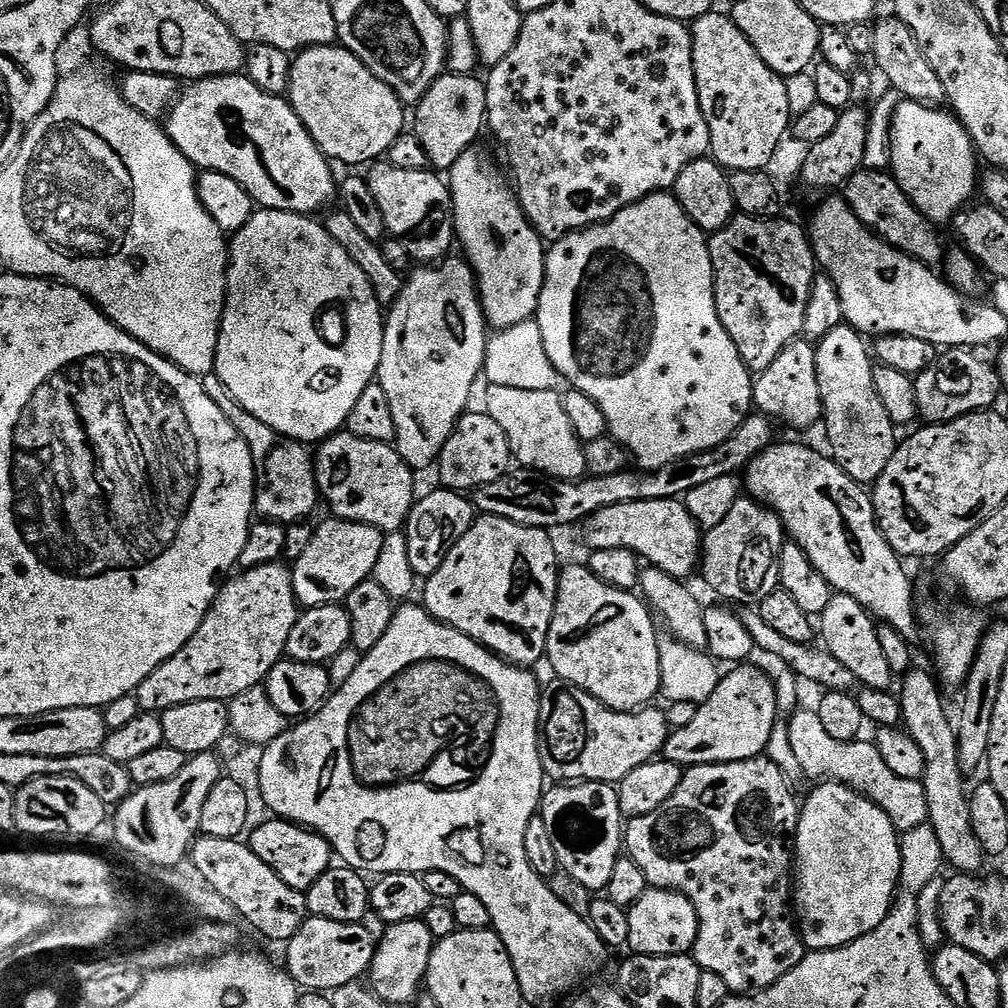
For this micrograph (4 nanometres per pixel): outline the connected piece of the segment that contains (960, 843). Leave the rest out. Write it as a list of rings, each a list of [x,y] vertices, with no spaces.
[[[913,666],[903,673],[904,685],[898,689],[903,723],[908,724],[907,735],[918,742],[924,755],[922,783],[928,803],[928,823],[938,834],[938,842],[942,842],[944,859],[949,865],[953,864],[956,867],[953,869],[957,873],[976,874],[981,871],[980,867],[983,866],[984,860],[986,861],[986,853],[972,825],[970,788],[969,785],[964,785],[966,773],[960,767],[958,728],[953,721],[952,724],[948,721],[948,712],[944,709],[944,696],[940,693],[941,685],[933,673],[932,676],[919,666]]]

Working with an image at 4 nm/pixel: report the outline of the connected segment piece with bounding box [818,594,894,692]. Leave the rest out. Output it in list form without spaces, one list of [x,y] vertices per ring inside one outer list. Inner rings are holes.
[[[832,595],[830,606],[826,606],[826,610],[818,617],[818,632],[819,635],[820,632],[824,635],[822,644],[826,651],[834,654],[834,658],[838,658],[838,662],[842,662],[842,666],[846,666],[846,670],[850,670],[850,674],[854,674],[854,678],[861,685],[886,692],[893,687],[891,684],[894,674],[890,670],[890,662],[886,662],[886,654],[882,654],[882,642],[878,642],[877,627],[872,613],[866,611],[853,596]]]

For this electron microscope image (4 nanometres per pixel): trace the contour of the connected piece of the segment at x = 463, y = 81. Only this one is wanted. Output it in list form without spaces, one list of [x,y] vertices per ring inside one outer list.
[[[445,74],[430,85],[428,93],[420,97],[416,112],[415,135],[419,136],[422,146],[428,154],[429,163],[438,170],[452,169],[462,154],[466,154],[479,138],[480,131],[485,131],[488,118],[488,89],[485,81],[476,74]]]

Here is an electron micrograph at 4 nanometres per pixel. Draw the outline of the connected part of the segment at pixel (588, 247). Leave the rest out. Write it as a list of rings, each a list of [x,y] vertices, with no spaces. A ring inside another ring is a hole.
[[[653,194],[645,200],[639,200],[628,208],[623,208],[611,220],[578,232],[569,232],[561,240],[555,241],[547,249],[545,258],[545,284],[540,304],[535,317],[542,330],[542,342],[546,346],[546,354],[557,370],[567,378],[571,387],[577,392],[585,392],[606,414],[611,435],[615,436],[634,457],[641,469],[655,470],[665,468],[668,464],[678,462],[687,456],[698,454],[702,450],[710,450],[738,430],[740,423],[753,411],[752,386],[753,373],[746,366],[742,354],[738,354],[738,346],[734,346],[734,338],[722,326],[716,309],[716,275],[712,269],[712,259],[708,249],[705,233],[682,210],[672,194]]]

